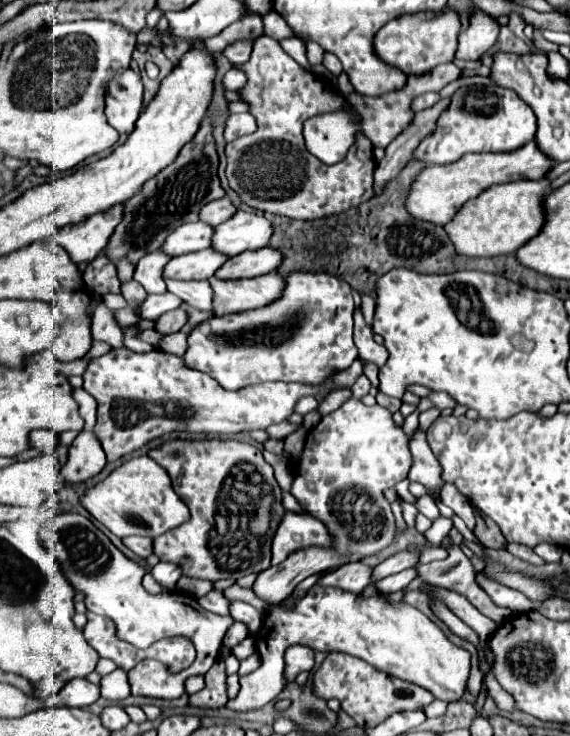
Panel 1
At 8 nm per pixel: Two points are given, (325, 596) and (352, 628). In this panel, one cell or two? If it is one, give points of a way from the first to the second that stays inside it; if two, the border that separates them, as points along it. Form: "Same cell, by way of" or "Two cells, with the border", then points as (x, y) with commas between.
Same cell, by way of (344, 608)

